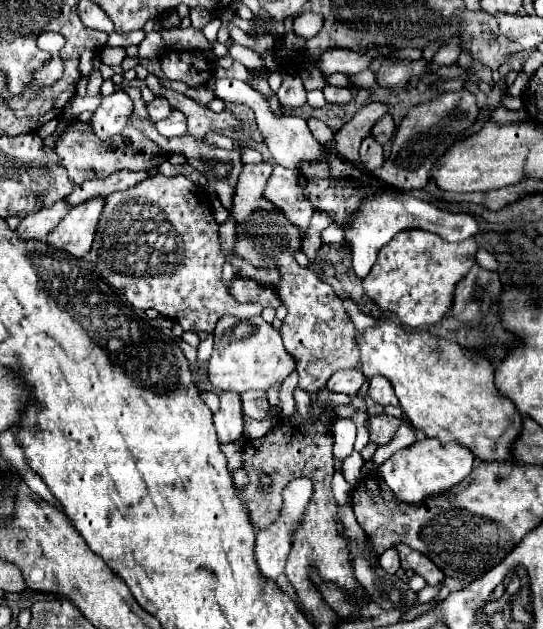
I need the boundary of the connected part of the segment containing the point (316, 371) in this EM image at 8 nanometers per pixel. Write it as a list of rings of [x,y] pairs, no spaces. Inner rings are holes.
[[[237,222],[237,238],[235,238],[235,256],[263,270],[277,270],[279,284],[275,286],[281,302],[287,306],[287,318],[281,326],[283,344],[297,358],[299,372],[299,388],[309,396],[315,396],[333,372],[343,368],[359,366],[359,346],[355,340],[355,328],[349,320],[347,312],[341,306],[341,298],[333,292],[333,288],[317,276],[313,268],[299,266],[295,254],[301,250],[301,232],[297,232],[293,244],[287,238],[273,236],[257,236],[251,232],[251,226],[243,226]]]

